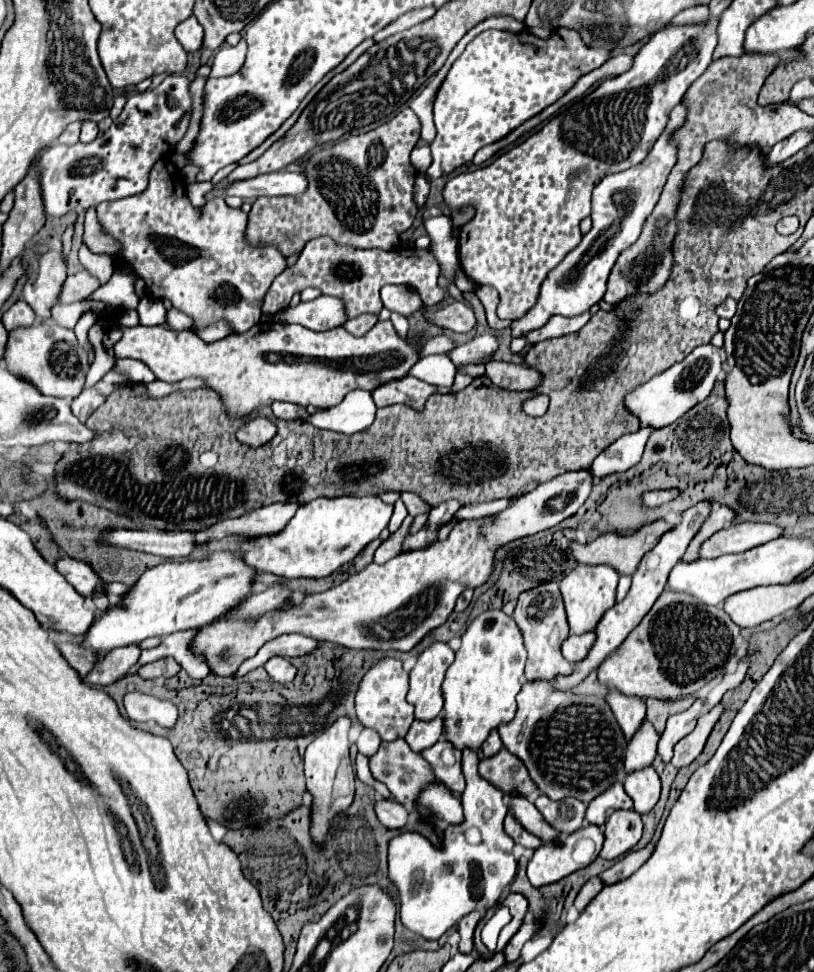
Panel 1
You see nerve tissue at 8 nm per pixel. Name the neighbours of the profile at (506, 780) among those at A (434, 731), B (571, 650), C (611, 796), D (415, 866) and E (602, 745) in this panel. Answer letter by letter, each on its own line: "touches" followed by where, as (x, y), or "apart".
A: apart
B: apart
C: apart
D: touches (489, 781)
E: touches (524, 764)

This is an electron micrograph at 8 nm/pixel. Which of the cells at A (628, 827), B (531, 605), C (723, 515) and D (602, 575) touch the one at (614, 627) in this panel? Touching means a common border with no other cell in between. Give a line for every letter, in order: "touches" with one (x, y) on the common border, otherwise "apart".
A: apart
B: touches (563, 674)
C: touches (698, 529)
D: touches (602, 615)

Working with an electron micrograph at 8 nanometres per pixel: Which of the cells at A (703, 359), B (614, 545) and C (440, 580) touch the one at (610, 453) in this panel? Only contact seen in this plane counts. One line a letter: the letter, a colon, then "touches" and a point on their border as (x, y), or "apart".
A: touches (649, 424)
B: apart
C: touches (592, 473)

